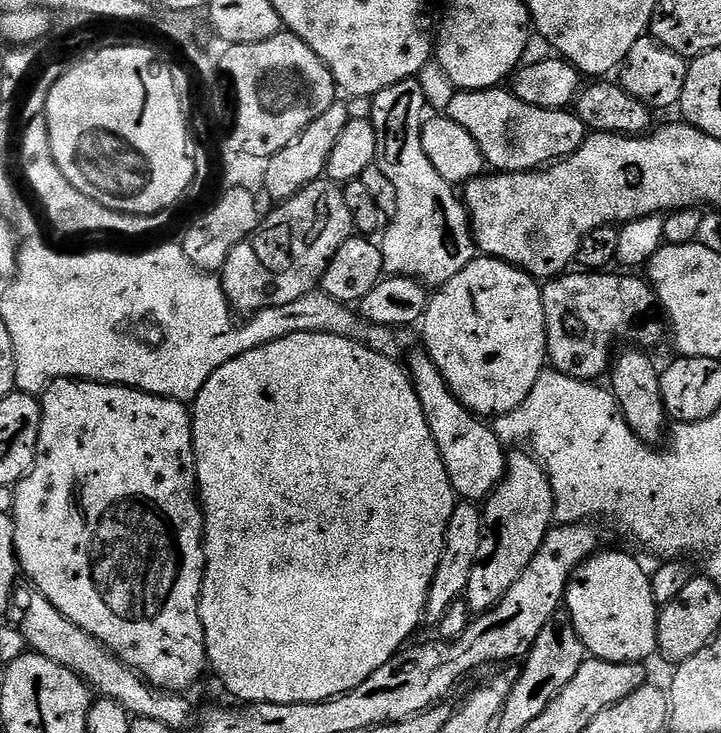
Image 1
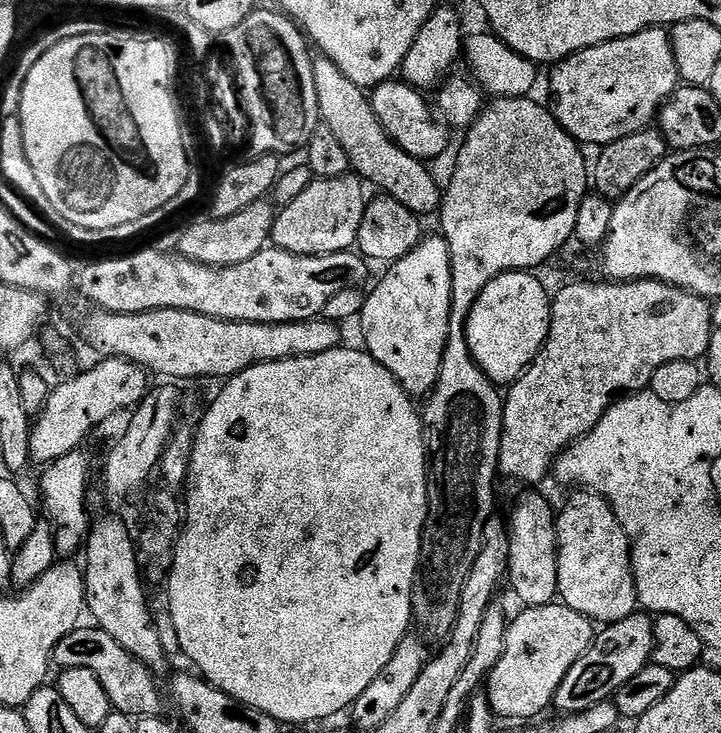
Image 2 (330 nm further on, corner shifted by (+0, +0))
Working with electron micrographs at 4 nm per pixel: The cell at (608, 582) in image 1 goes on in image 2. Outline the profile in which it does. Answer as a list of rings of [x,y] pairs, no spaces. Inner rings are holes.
[[[576,490],[571,493],[573,496],[564,504],[564,509],[559,509],[556,517],[556,541],[558,542],[558,596],[566,606],[570,606],[570,610],[578,610],[578,614],[582,614],[590,621],[600,626],[607,626],[618,622],[622,618],[626,618],[631,612],[637,611],[638,601],[636,599],[636,579],[632,573],[632,547],[628,545],[626,534],[622,530],[622,526],[618,522],[618,518],[614,514],[614,510],[608,503],[598,494],[587,490]]]

